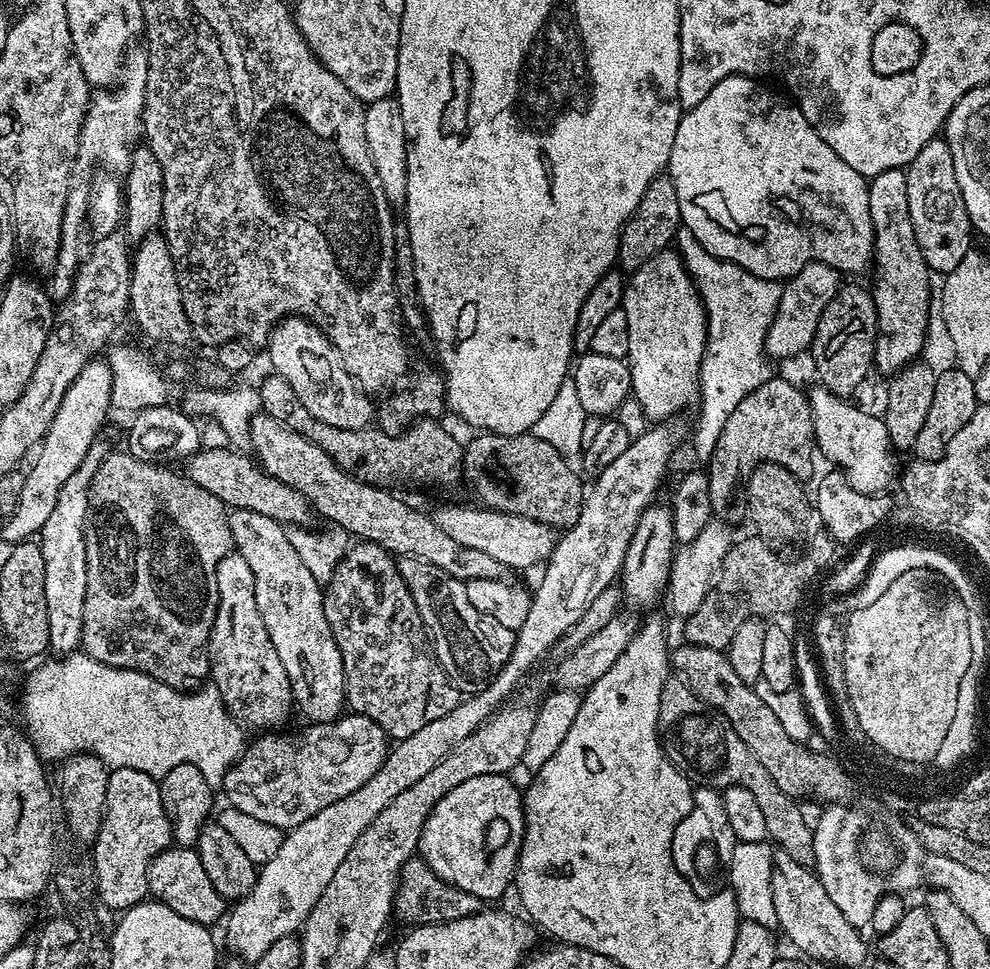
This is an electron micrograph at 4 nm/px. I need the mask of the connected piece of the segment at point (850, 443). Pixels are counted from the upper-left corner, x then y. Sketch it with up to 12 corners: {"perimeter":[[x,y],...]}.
{"perimeter":[[823,386],[807,393],[815,447],[858,494],[898,468],[879,415]]}

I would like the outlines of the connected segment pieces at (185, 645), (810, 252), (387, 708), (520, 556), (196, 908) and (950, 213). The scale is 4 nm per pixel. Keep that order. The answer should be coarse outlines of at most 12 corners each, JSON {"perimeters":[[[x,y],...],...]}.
{"perimeters":[[[171,467],[94,474],[80,648],[209,679],[229,509]],[[727,76],[666,174],[719,260],[869,271],[868,180]],[[387,548],[324,588],[347,707],[393,741],[462,693]],[[446,504],[431,518],[458,546],[505,569],[543,565],[558,539],[549,525]],[[173,846],[146,872],[148,896],[205,926],[226,901],[195,847]],[[937,138],[906,169],[914,238],[933,273],[973,247],[954,154]]]}

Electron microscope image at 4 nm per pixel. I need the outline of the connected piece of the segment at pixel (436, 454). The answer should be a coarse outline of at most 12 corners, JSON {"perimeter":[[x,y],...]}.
{"perimeter":[[286,378],[258,387],[290,426],[364,484],[461,483],[464,444],[417,418],[395,434],[314,418]]}

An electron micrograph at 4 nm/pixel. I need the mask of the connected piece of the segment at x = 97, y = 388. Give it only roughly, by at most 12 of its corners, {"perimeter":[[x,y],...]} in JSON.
{"perimeter":[[95,358],[66,390],[24,472],[22,505],[58,506],[113,407]]}

